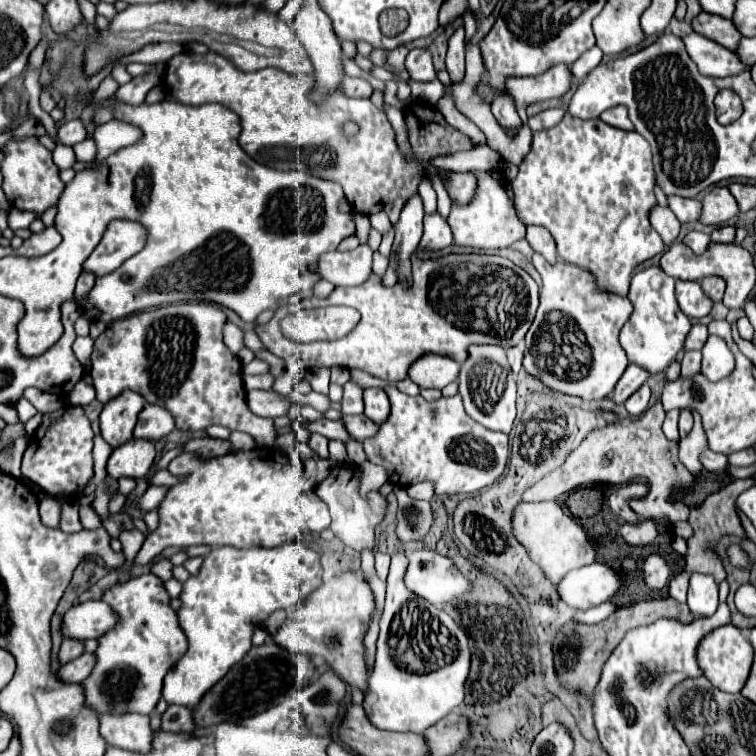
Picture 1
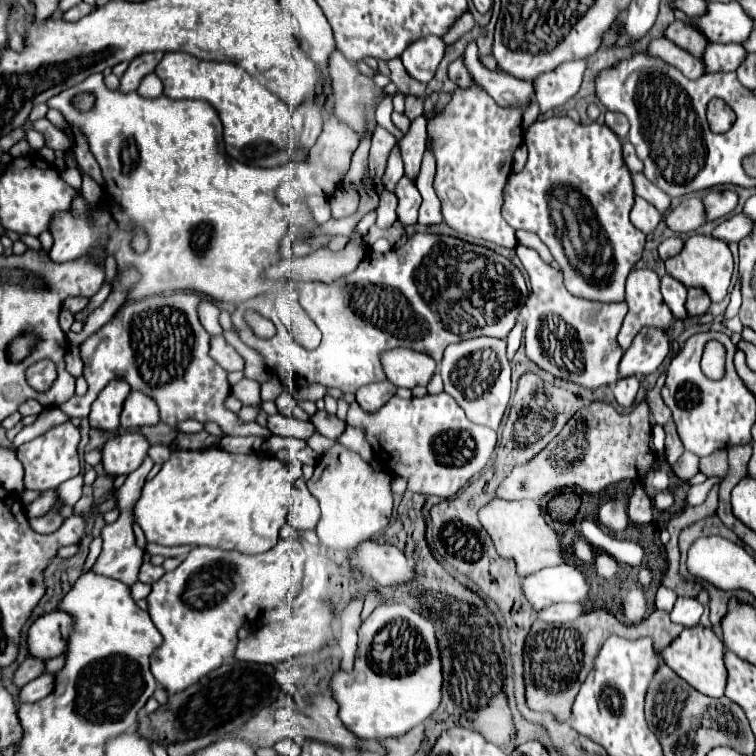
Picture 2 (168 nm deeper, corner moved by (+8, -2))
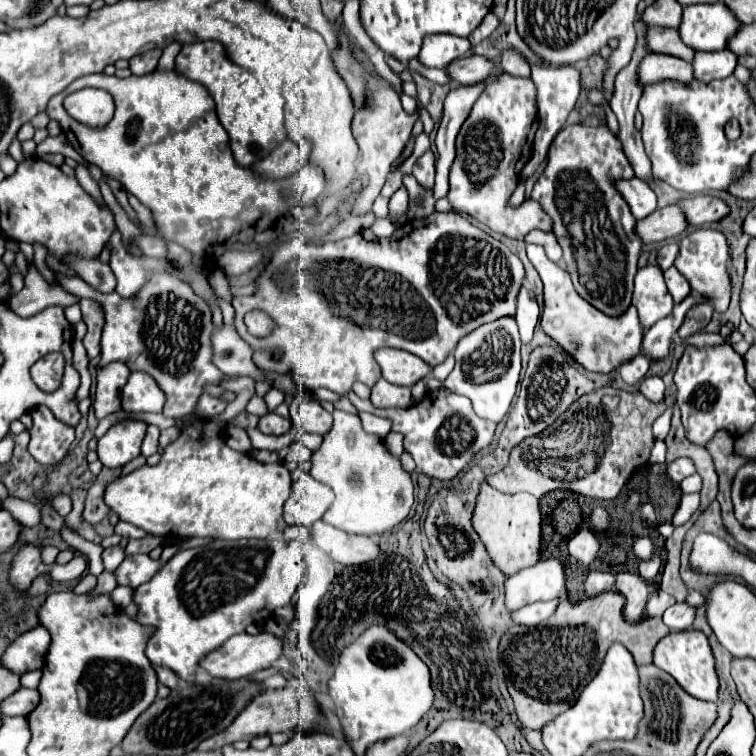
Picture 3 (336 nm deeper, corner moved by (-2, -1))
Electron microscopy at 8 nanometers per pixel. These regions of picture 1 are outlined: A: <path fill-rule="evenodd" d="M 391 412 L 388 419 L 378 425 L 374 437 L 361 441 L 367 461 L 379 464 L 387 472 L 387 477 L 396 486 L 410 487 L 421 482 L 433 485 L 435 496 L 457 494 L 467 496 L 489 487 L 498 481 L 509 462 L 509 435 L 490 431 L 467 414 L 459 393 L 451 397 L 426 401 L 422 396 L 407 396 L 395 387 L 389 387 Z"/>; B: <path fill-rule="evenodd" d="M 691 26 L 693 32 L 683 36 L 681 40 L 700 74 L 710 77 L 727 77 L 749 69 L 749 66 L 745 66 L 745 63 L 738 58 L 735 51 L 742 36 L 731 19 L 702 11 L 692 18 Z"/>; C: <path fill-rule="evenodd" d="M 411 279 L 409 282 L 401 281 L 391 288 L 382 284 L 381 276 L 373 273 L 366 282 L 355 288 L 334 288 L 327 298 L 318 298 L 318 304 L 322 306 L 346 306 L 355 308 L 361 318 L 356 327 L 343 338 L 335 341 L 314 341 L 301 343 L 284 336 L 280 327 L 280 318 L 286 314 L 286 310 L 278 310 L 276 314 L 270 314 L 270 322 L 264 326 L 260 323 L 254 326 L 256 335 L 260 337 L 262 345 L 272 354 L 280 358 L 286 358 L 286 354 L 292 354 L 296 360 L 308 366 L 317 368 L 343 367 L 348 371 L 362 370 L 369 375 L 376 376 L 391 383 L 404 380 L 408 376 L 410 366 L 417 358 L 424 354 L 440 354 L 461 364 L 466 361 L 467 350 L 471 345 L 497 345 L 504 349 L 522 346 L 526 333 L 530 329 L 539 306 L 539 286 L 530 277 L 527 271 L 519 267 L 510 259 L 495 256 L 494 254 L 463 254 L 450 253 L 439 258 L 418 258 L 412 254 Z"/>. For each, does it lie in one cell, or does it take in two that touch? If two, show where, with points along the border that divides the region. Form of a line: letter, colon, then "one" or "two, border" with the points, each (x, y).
A: one
B: two, border (693, 31), (714, 41), (734, 51)
C: one

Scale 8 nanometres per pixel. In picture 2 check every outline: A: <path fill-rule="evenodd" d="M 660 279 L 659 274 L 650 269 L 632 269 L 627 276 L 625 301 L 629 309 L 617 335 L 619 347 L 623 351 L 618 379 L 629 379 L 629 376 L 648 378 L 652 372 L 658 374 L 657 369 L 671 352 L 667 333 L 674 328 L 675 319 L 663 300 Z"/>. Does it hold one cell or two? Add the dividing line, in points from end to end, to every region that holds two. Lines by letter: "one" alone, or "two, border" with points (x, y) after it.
A: two, border (667, 332), (653, 326), (645, 326), (623, 351)

